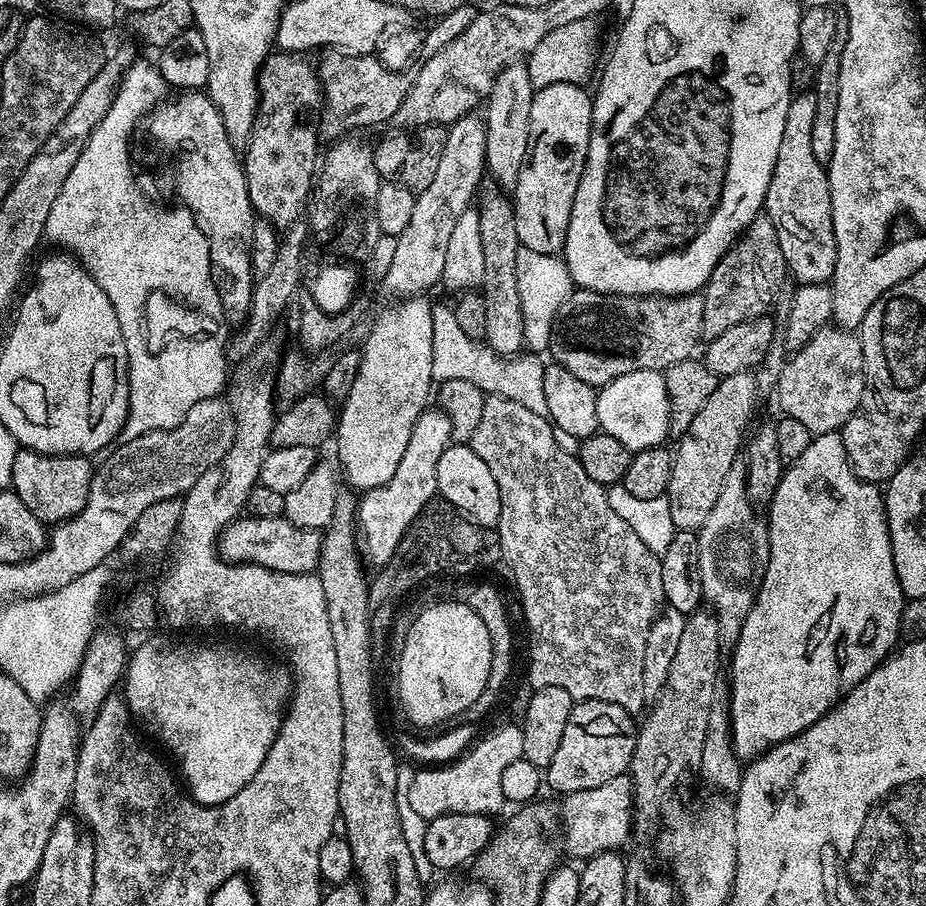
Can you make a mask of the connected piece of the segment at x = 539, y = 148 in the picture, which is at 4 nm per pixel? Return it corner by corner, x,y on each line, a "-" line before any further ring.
554,82
533,91
528,158
518,174
511,199
521,248
551,256
563,253
574,194
578,194
578,182
582,182
582,170
586,166
591,129
592,96
587,87

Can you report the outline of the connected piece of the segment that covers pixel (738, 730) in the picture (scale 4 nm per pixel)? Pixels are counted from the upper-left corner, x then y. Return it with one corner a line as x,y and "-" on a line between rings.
839,431
821,432
813,435
810,446
806,446
805,452
798,454
798,458
785,467
784,475
780,477
778,490
774,490
768,510
766,519
768,521
768,537
770,538
770,566
766,570
764,581
758,590
750,614
746,614
746,622
742,622
740,637
736,639
736,643
731,649
731,652
733,651
732,700
730,699
732,748
744,762
764,755
775,744
786,742
790,738
802,734
810,726
814,726
814,722
818,722
831,708
835,708
887,656
892,655
898,644
896,639
901,639
902,636
900,619
906,603
906,597
898,582
898,574
894,566
890,530
884,509
884,493
877,485
858,478
858,474
854,472
848,461
846,446
842,442

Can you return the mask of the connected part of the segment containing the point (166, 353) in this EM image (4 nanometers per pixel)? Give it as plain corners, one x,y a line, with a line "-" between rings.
137,59
124,69
114,102
110,110
106,110
106,118
102,118
80,151
78,162
74,162
74,170
70,170
70,178
62,182
62,194
58,194
54,210
50,210
50,218
46,218
44,231
47,243
57,244
60,247
57,249
75,256
92,275
94,282
106,290
106,298
110,298
114,314
118,314
118,326
122,326
122,338
128,351
130,382
128,421
120,431
120,444
147,432
178,426
178,422
190,414
190,406
194,406
194,402
211,396
219,397
225,391
230,376
226,336
224,340
226,317
212,281
207,238
196,225
196,217
189,208
165,206
155,199
147,200
132,181
134,160
130,155
130,141
136,126
169,92
168,83
153,61
151,64
148,60

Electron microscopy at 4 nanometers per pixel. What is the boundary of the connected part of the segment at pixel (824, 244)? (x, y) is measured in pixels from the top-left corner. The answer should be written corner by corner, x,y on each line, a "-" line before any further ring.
801,92
793,95
790,102
790,110
786,110
786,126
782,130
782,142
778,145
778,158
774,162
774,174
770,178
770,186
768,193
764,199
763,211
776,223
778,234
778,246
782,246
782,258
784,259
784,267
796,279
797,285
802,284
828,284
834,274
834,266
838,258
838,250
836,249
836,239
834,238
834,222
832,221
832,207
830,206
830,186
828,185
828,173
825,165
818,162
818,158
814,158
814,150
812,149
812,133
814,127
814,102
816,101
815,95
812,92

